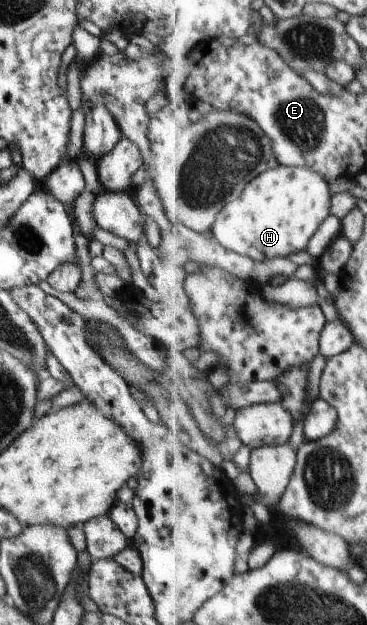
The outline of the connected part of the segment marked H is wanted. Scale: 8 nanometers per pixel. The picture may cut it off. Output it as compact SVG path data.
M280 165L269 169L245 187L241 198L225 204L225 208L216 216L213 236L225 248L254 260L288 258L291 254L307 250L313 236L319 232L325 220L331 218L335 195L331 192L329 183L331 182L314 168Z

